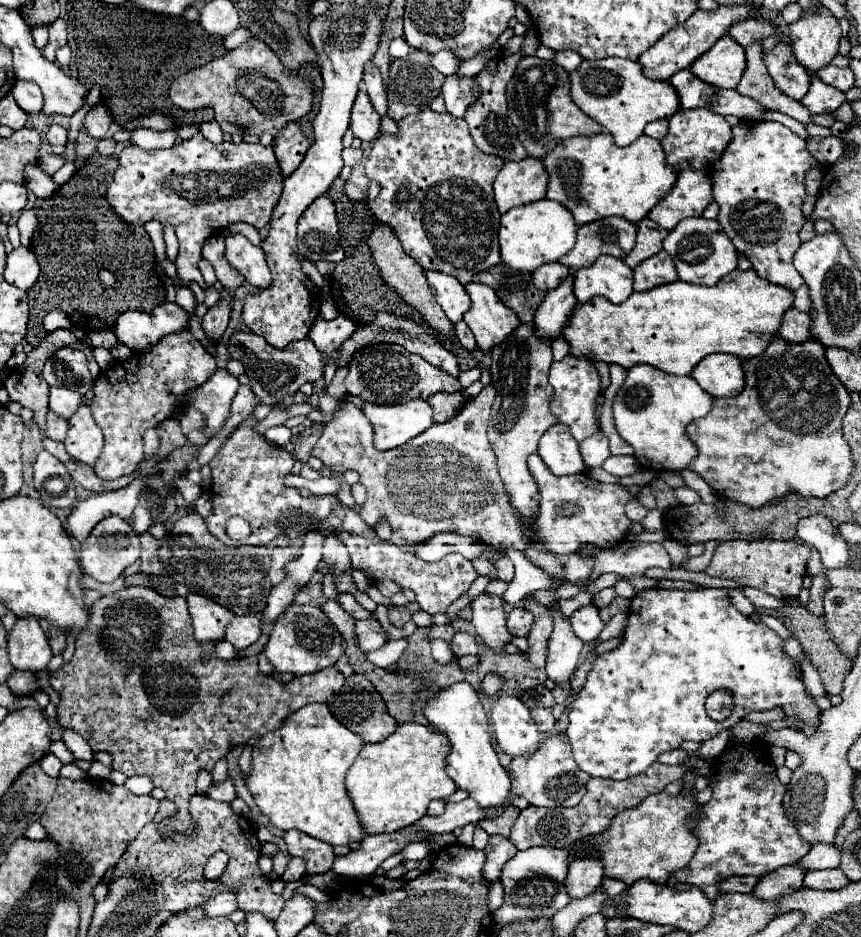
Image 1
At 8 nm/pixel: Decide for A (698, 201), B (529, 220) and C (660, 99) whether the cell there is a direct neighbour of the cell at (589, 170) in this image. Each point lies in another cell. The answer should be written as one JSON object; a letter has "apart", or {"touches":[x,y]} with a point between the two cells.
{"A":{"touches":[664,195]},"B":{"touches":[566,208]},"C":{"touches":[616,144]}}

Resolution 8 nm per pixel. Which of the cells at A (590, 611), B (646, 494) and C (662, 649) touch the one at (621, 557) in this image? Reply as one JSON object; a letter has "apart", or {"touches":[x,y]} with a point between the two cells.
{"A":"apart","B":"apart","C":{"touches":[646,589]}}

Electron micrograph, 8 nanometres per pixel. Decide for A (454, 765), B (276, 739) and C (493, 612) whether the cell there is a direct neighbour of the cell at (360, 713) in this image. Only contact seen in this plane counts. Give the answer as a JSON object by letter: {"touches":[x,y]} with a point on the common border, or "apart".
{"A":"apart","B":{"touches":[343,724]},"C":"apart"}

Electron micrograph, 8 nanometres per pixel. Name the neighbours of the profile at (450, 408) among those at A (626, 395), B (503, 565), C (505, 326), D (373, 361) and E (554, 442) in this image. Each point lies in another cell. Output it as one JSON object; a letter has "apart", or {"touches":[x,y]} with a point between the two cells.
{"A":"apart","B":"apart","C":"apart","D":{"touches":[444,392]},"E":"apart"}

